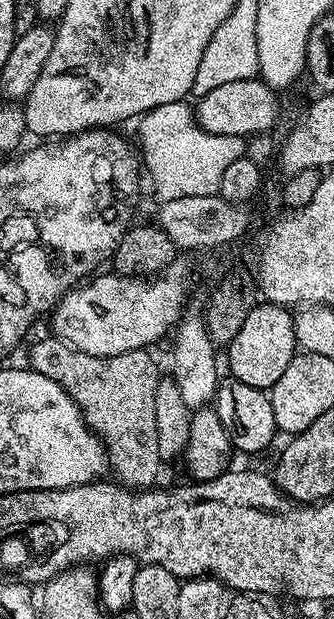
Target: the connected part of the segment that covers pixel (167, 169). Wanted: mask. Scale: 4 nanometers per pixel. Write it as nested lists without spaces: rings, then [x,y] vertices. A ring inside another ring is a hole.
[[[184,99],[174,103],[162,103],[139,118],[142,165],[152,176],[152,189],[157,202],[170,199],[186,199],[190,195],[217,196],[222,183],[222,174],[234,159],[245,156],[245,138],[234,135],[214,135],[196,121],[191,104]],[[144,152],[144,153],[143,153]]]

